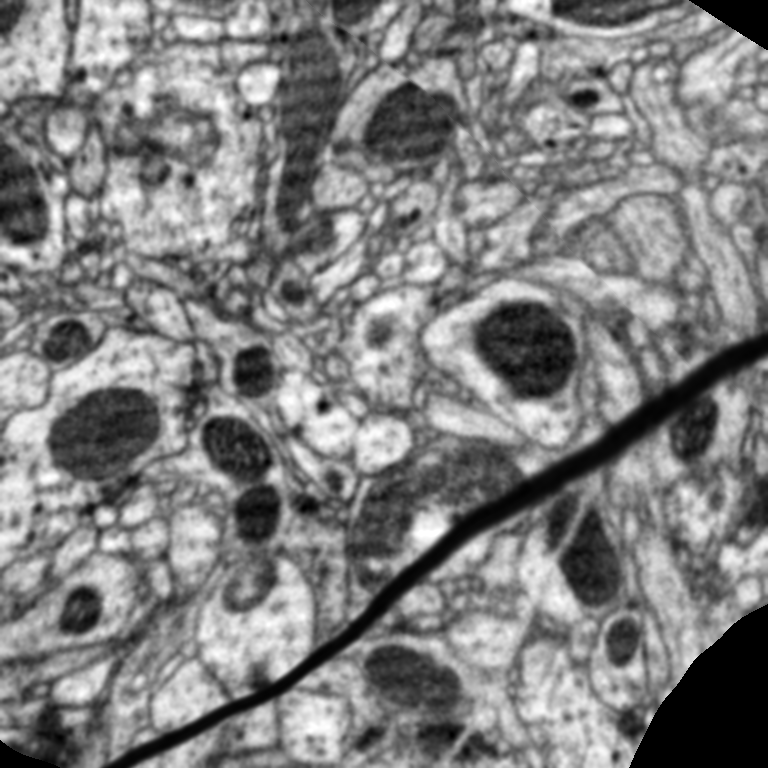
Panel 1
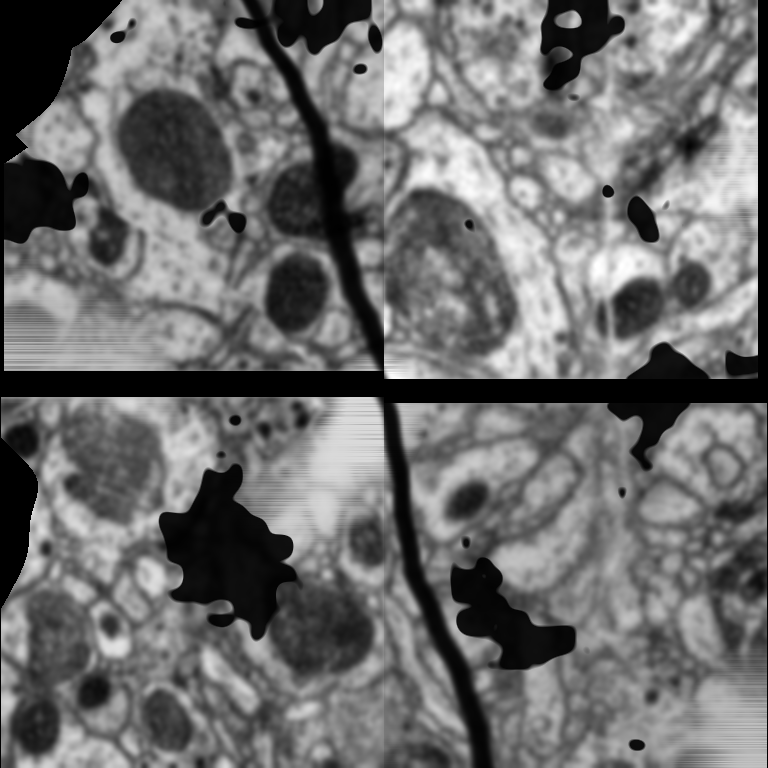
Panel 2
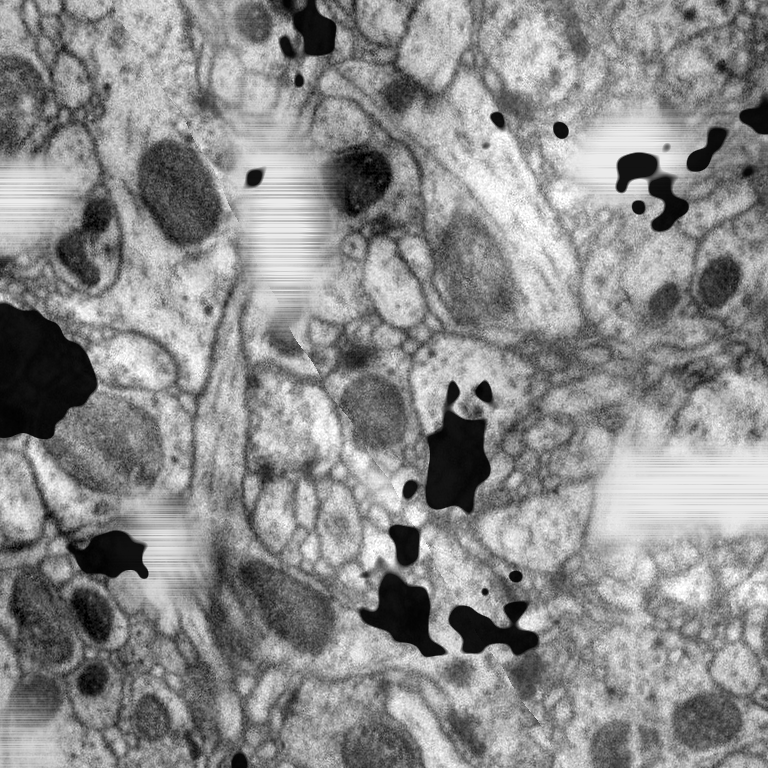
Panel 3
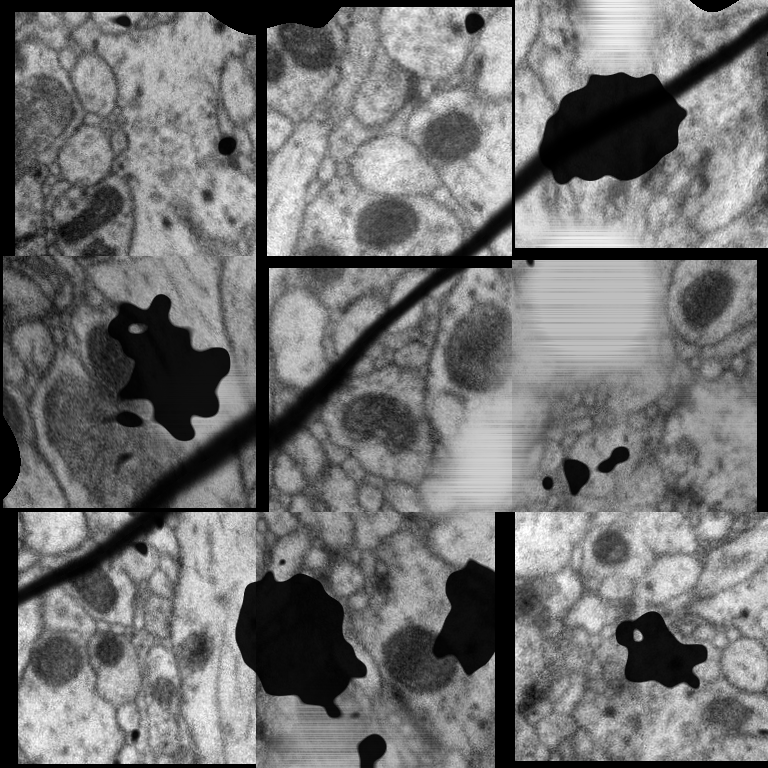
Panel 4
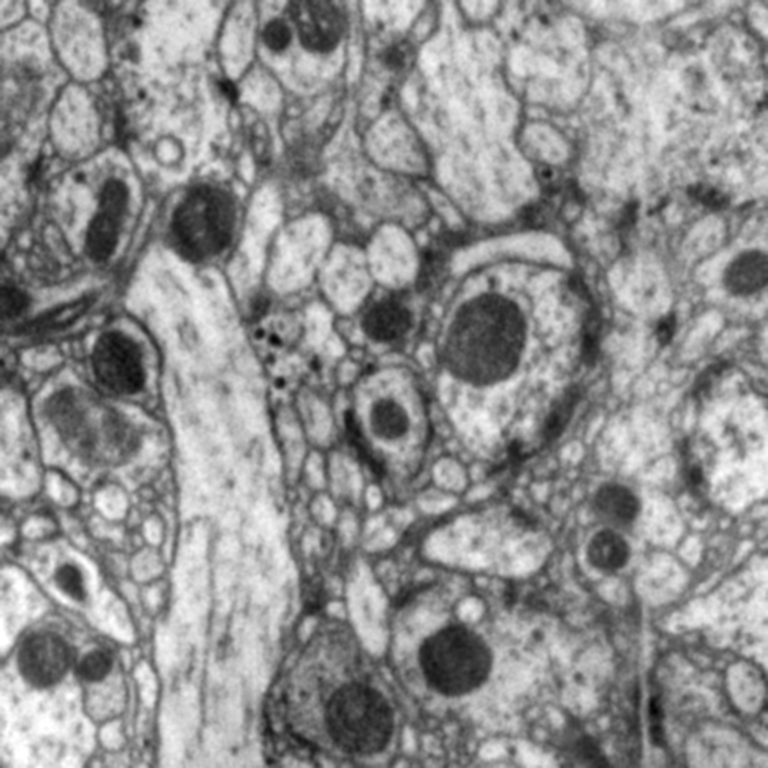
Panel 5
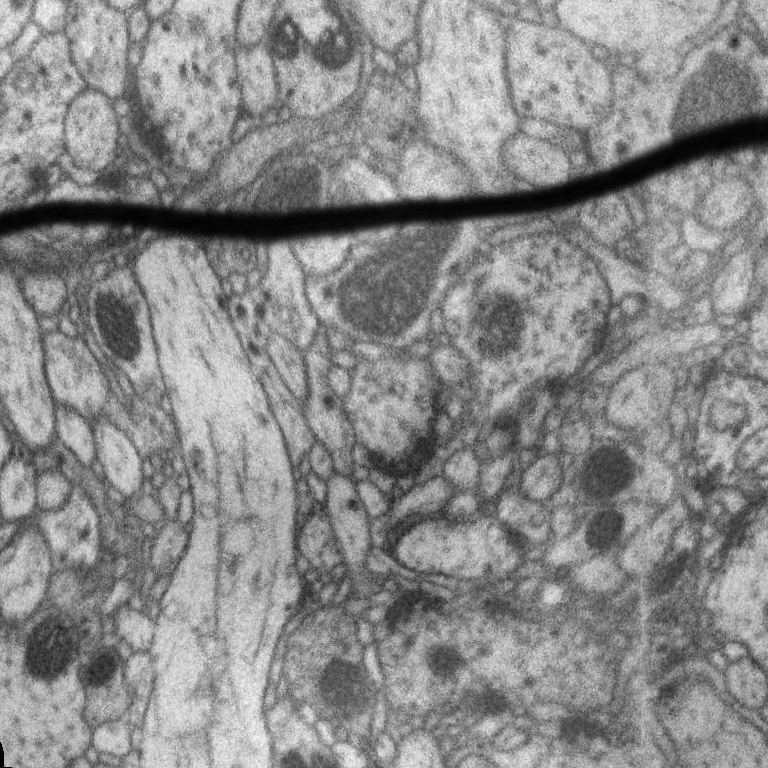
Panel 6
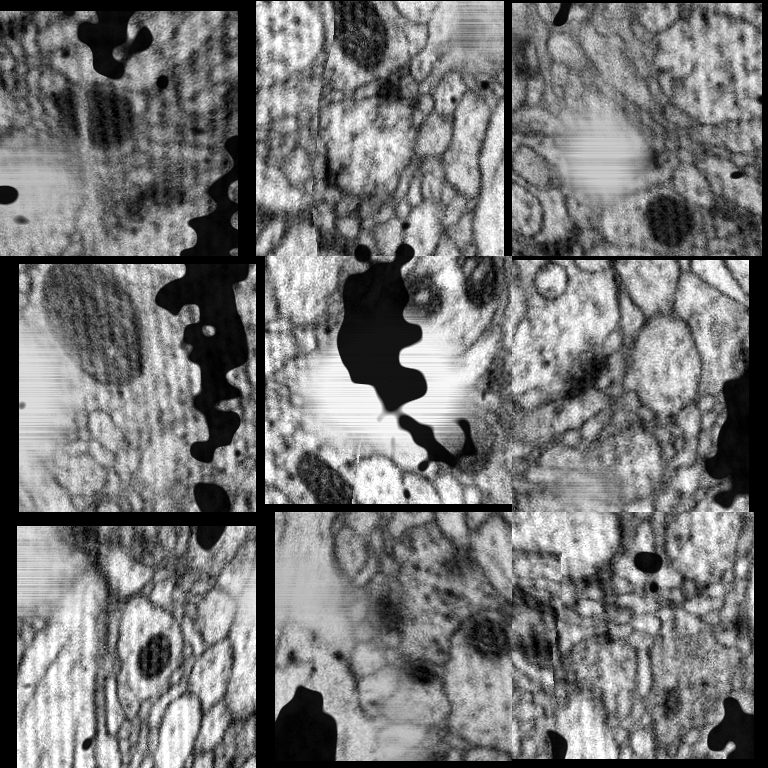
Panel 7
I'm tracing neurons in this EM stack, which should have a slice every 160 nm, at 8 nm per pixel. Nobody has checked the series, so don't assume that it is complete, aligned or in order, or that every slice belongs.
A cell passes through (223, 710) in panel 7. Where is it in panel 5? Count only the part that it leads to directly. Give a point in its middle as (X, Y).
(56, 488)

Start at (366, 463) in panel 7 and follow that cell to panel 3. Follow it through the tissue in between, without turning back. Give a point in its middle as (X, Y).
(396, 295)

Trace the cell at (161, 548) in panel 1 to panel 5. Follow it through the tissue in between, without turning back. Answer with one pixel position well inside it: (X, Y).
(257, 89)

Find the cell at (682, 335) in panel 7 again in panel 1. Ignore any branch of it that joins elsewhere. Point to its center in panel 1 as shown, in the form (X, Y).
(15, 384)

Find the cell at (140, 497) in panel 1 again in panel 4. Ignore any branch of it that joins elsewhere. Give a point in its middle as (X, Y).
(238, 94)

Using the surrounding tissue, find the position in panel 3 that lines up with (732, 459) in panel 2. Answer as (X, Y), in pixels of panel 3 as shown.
(743, 437)

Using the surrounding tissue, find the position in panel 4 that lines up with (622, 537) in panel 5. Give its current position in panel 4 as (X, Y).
(620, 529)

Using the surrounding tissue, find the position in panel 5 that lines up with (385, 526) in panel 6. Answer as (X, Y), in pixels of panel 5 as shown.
(385, 522)

